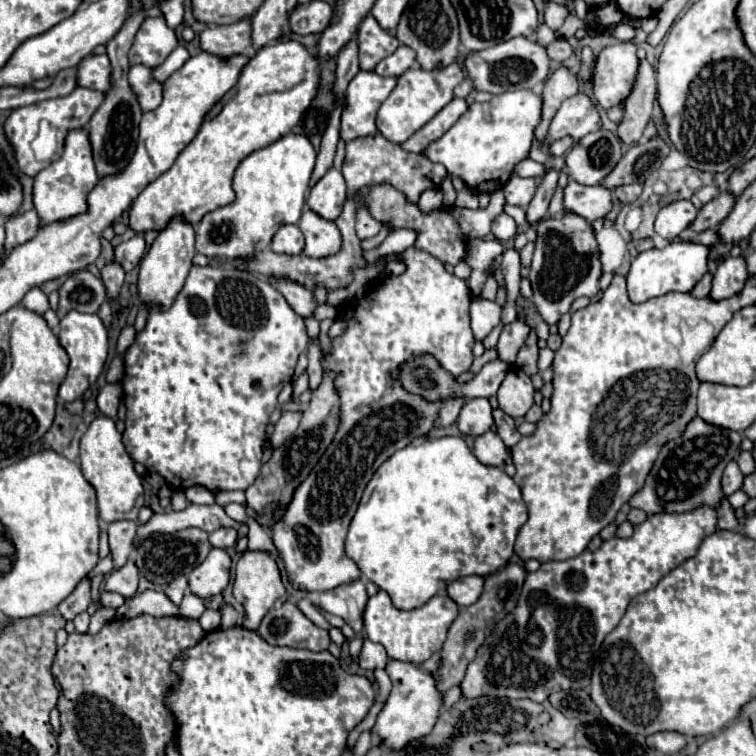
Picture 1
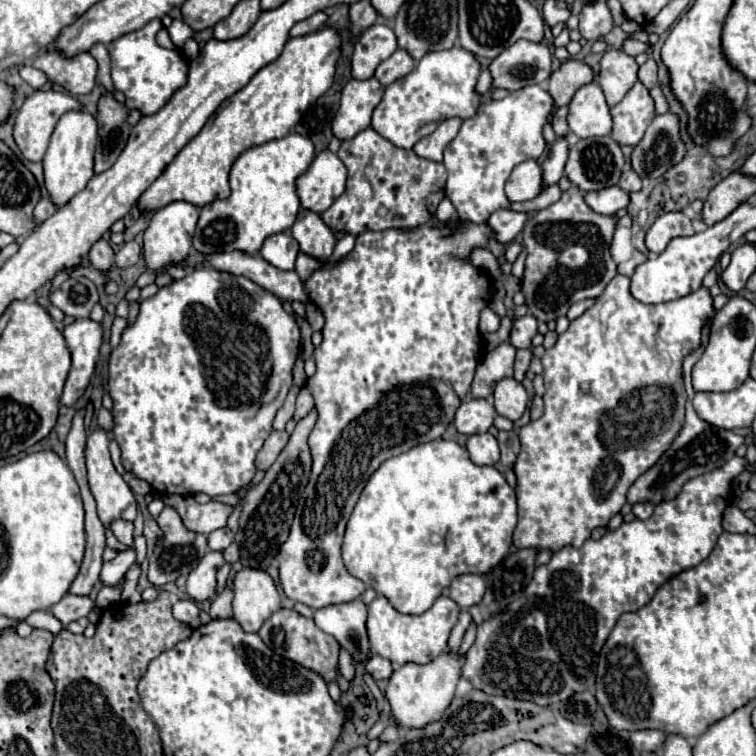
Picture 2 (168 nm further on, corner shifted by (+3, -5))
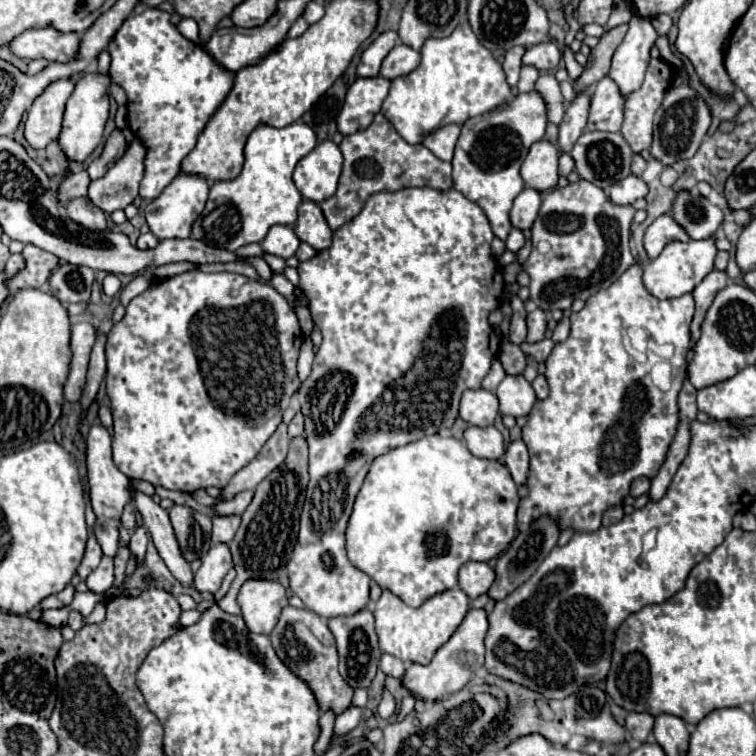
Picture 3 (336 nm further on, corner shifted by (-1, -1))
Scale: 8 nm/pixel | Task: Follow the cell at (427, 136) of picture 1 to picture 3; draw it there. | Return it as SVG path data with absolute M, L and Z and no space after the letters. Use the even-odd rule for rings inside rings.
M445 125L445 127L437 129L435 133L427 135L423 145L435 157L439 157L443 161L451 161L453 159L453 149L455 149L455 143L457 143L457 137L459 137L459 131L461 131L459 125Z

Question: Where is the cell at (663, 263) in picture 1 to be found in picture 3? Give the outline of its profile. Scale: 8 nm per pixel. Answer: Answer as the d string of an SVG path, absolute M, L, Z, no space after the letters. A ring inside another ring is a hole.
M715 237L711 239L703 239L703 241L673 241L669 243L663 253L649 261L649 265L643 271L643 283L645 289L657 297L657 299L671 299L671 297L681 297L685 293L691 293L701 281L703 277L713 269L713 259L717 255L717 247L715 247Z

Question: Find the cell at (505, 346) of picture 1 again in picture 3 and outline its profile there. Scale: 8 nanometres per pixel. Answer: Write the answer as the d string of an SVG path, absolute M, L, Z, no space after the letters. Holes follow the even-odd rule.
M535 309L533 313L529 313L527 315L527 327L529 327L527 341L529 343L541 341L545 337L545 331L547 331L547 315L545 315L545 311Z

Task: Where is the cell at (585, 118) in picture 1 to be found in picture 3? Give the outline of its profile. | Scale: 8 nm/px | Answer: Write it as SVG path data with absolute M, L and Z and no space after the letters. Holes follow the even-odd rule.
M603 77L595 85L587 129L589 131L619 131L623 121L623 103L625 103L625 97L617 89L617 83L609 77Z

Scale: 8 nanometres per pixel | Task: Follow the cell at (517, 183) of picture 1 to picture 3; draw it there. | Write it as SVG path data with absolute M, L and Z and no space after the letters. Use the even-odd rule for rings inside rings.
M545 139L531 145L529 155L521 167L521 175L527 187L545 191L559 181L559 149Z

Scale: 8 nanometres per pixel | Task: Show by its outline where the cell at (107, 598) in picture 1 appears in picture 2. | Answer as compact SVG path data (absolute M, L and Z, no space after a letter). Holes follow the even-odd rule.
M65 595L57 605L51 607L51 613L67 627L71 621L87 617L97 603L91 597L77 597L77 595Z

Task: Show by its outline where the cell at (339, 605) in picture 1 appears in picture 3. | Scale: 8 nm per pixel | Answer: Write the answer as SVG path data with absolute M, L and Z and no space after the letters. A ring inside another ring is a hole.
M363 609L349 617L333 617L329 619L329 629L335 635L337 651L339 651L339 673L349 687L367 689L375 679L375 671L381 659L381 651L377 645L377 637L373 631L373 615L369 609Z

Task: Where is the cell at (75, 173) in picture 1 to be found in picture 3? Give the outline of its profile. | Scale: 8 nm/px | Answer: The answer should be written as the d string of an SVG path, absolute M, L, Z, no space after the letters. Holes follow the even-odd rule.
M99 71L85 73L75 83L75 89L67 101L63 129L59 135L59 143L69 159L83 161L99 145L107 117L109 117L109 87L111 87L111 77L105 73L99 73Z

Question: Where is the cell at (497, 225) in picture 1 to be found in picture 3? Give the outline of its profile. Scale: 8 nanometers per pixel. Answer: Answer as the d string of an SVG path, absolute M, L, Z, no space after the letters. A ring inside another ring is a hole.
M525 187L513 201L511 225L519 229L529 229L539 213L539 207L541 207L541 193L537 189Z

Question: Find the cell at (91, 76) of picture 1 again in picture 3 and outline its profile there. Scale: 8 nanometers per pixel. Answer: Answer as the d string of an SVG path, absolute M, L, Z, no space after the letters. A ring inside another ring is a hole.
M53 27L45 29L27 29L25 33L17 35L9 49L13 55L21 59L39 59L45 57L47 61L61 61L67 63L75 57L79 49L79 35L77 33L61 33Z

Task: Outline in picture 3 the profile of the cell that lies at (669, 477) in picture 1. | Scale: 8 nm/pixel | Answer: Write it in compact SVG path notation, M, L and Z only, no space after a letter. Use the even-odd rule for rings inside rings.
M639 477L639 479L635 479L635 481L631 483L631 495L633 495L633 497L639 497L639 495L647 493L649 487L651 487L651 481L649 481L647 477Z

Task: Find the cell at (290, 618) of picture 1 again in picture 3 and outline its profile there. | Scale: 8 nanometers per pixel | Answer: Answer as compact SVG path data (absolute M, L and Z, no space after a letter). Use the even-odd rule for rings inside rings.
M287 605L281 611L279 623L275 625L269 637L277 657L291 669L291 673L301 677L309 685L309 689L313 689L313 695L317 697L321 711L333 711L335 715L339 715L351 705L353 689L341 679L337 671L339 657L335 649L335 639L323 617L309 609L295 609Z

